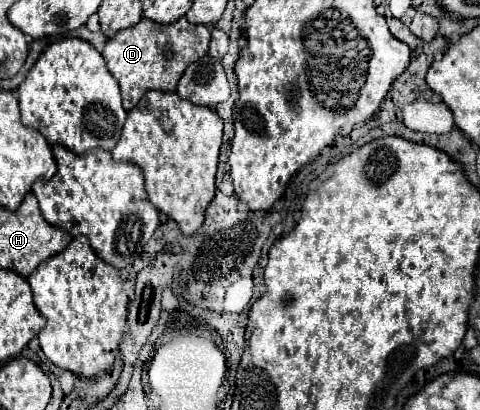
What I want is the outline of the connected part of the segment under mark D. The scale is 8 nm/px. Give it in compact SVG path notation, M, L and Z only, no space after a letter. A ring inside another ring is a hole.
M143 18L137 26L117 32L115 38L107 40L103 58L109 72L117 78L123 96L123 108L129 112L149 90L175 92L177 82L185 68L207 54L209 50L209 28L203 24L189 24L187 18L181 18L173 24L157 24Z

